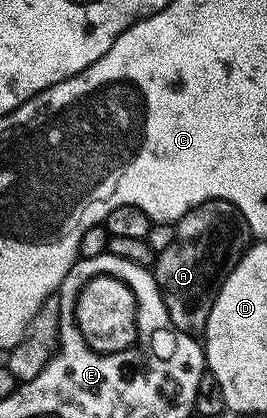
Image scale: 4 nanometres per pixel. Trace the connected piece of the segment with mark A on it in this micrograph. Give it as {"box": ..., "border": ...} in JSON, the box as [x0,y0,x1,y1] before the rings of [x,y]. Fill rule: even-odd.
{"box":[152,200,251,337],"border":[[[209,200],[197,204],[176,221],[172,246],[157,253],[152,271],[164,306],[168,310],[168,318],[172,318],[172,322],[181,332],[187,332],[192,337],[205,333],[208,314],[216,302],[216,294],[220,294],[228,274],[242,261],[242,255],[251,243],[250,223],[243,218],[242,211],[227,200]]]}

